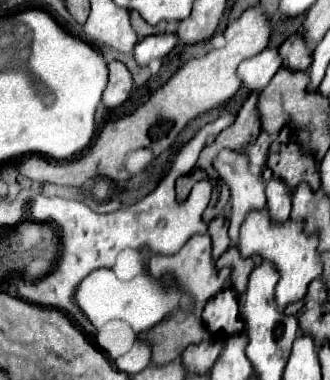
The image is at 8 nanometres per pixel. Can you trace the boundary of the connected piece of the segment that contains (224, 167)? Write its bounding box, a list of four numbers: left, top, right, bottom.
[213,150,265,246]

